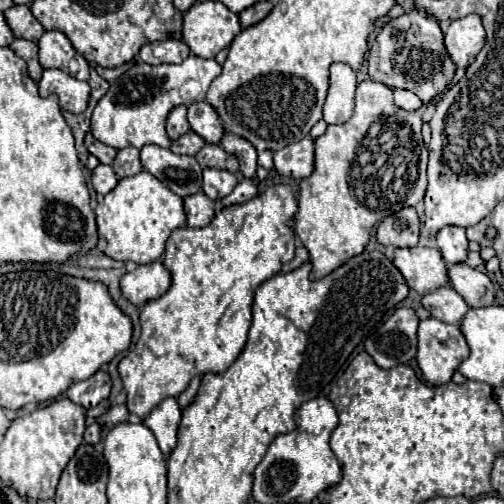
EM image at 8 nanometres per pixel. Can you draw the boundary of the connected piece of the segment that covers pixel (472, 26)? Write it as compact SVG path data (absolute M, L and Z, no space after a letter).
M469 14L465 18L453 20L443 40L449 58L457 64L457 68L467 68L475 60L479 50L485 46L485 30L481 24L481 16Z

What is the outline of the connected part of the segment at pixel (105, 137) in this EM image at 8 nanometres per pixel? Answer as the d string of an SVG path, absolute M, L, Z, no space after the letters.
M189 54L181 64L141 64L135 62L121 78L111 82L107 94L97 102L91 116L91 134L117 150L125 146L143 148L147 144L157 144L169 148L171 140L165 132L167 114L175 106L189 106L193 102L203 102L209 84L221 74L221 66L215 60L205 60Z

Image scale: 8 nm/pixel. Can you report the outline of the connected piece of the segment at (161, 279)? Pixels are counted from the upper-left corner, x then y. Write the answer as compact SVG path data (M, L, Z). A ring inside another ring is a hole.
M157 260L151 264L141 264L137 270L127 272L121 278L121 294L135 306L143 306L149 300L163 296L171 286L171 274Z

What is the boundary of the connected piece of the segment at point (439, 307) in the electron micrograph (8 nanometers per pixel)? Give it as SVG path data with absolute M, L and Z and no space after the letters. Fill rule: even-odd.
M451 286L439 288L423 296L423 306L433 314L433 318L455 326L459 326L465 318L465 312L469 312L467 302Z

